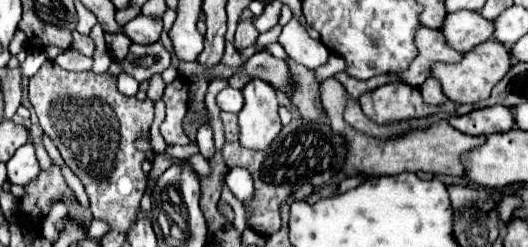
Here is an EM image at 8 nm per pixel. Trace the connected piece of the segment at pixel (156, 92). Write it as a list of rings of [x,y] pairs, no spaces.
[[[157,73],[157,75],[153,75],[153,79],[149,79],[147,97],[149,97],[151,101],[157,101],[157,99],[163,97],[163,91],[165,91],[165,81],[163,81],[163,77]]]

